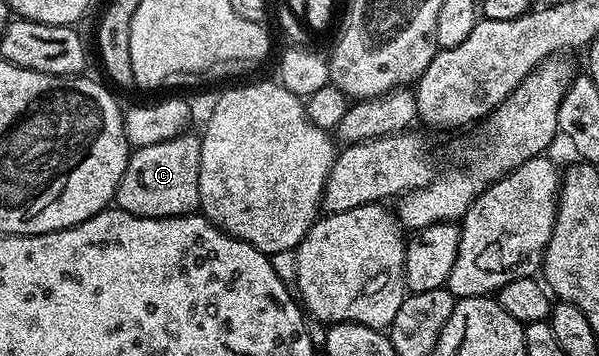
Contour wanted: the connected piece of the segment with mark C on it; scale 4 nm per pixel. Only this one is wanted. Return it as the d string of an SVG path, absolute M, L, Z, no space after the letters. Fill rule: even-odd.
M198 135L175 136L153 146L136 148L128 155L125 174L115 191L114 207L145 218L190 216L199 208L201 144Z

